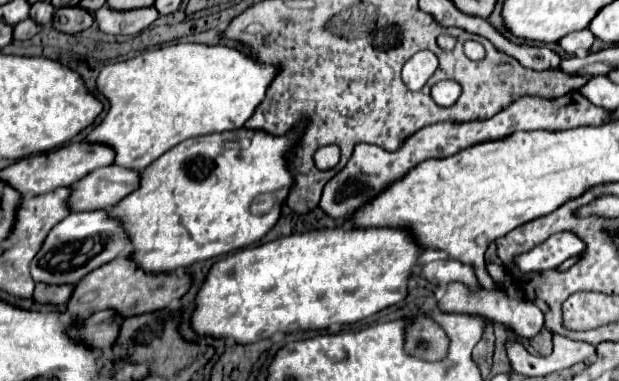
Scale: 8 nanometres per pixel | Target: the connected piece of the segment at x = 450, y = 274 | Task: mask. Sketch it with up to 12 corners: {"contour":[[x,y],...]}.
{"contour":[[435,260],[421,266],[435,286],[461,282],[481,290],[475,270],[459,260]]}

